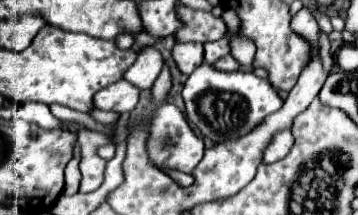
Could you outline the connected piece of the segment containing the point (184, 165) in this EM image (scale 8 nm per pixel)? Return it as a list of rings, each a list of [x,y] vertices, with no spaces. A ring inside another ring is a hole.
[[[170,102],[162,104],[152,120],[150,138],[148,138],[148,154],[158,168],[176,168],[182,172],[192,172],[204,156],[204,140],[194,134],[184,114]]]

